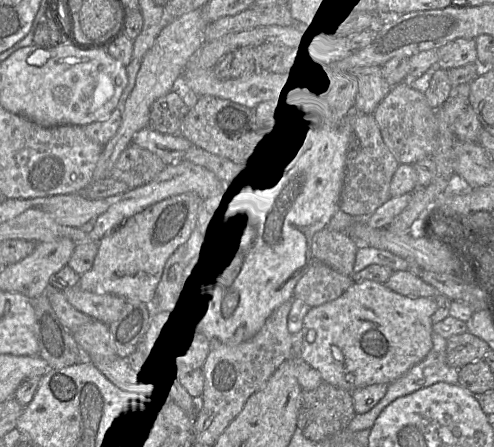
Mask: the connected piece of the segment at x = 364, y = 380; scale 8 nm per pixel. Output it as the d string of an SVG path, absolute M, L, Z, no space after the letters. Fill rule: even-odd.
M371 280L362 282L354 282L352 285L337 299L322 304L320 306L312 307L306 313L303 319L303 326L300 330L301 343L300 343L300 358L316 369L324 382L329 383L338 388L345 389L353 392L358 388L363 388L372 384L390 384L403 376L410 368L422 361L432 349L432 320L431 317L437 310L437 303L435 297L419 297L409 298L400 295L388 289L384 284L380 284Z

